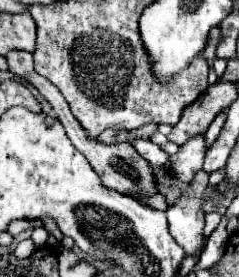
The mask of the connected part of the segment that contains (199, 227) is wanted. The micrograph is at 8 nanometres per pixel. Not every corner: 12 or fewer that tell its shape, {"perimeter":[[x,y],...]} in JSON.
{"perimeter":[[200,172],[168,210],[174,240],[188,256],[206,244]]}

